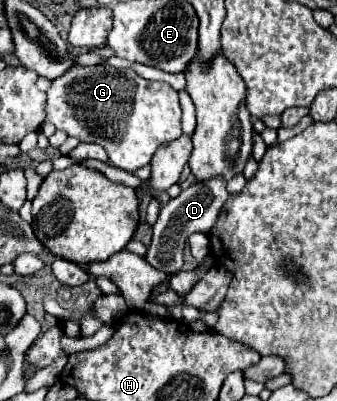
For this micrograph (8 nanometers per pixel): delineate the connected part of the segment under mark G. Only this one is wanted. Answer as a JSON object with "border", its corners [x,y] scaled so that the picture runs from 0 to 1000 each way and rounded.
{"border":[[[318,160],[205,170],[187,190],[151,200],[134,279],[134,299],[169,324],[193,324],[240,354],[300,359],[323,384],[323,404],[377,429],[442,409],[478,359],[537,339],[525,229],[490,204],[418,195],[389,170],[353,175]]]}

